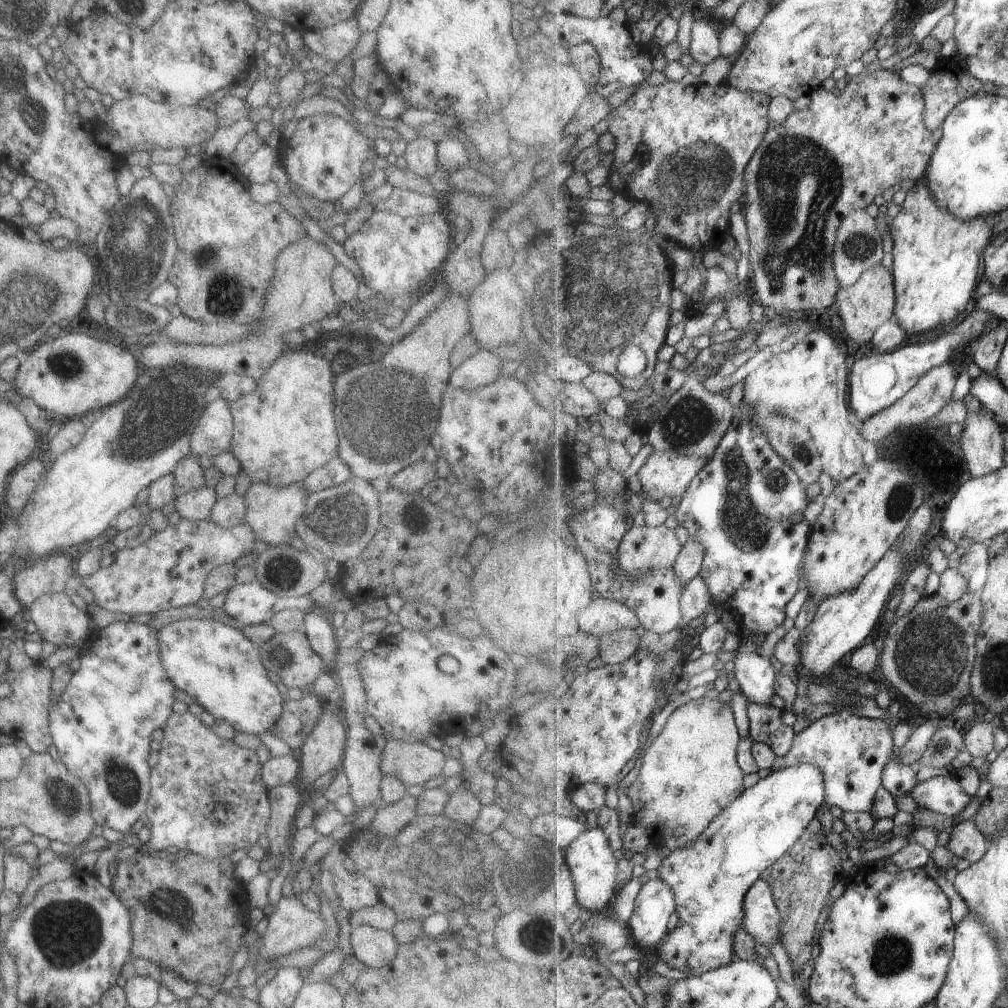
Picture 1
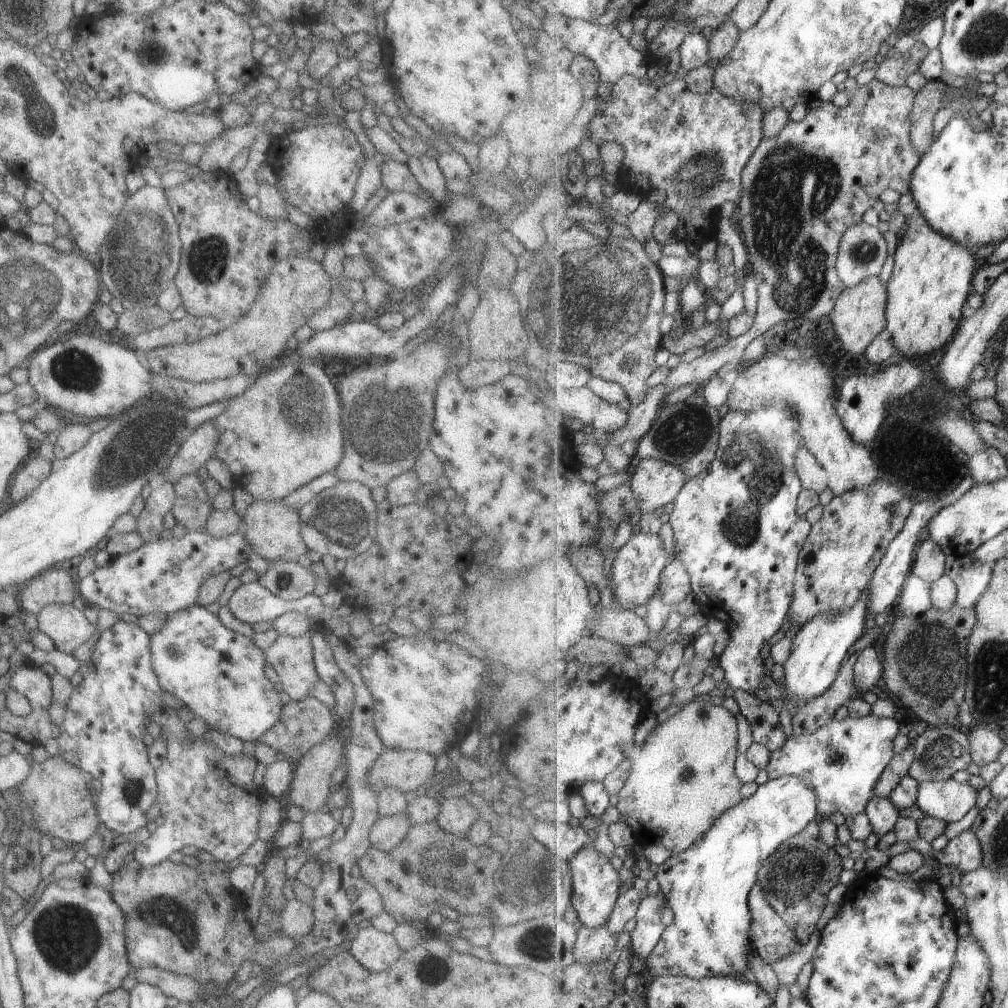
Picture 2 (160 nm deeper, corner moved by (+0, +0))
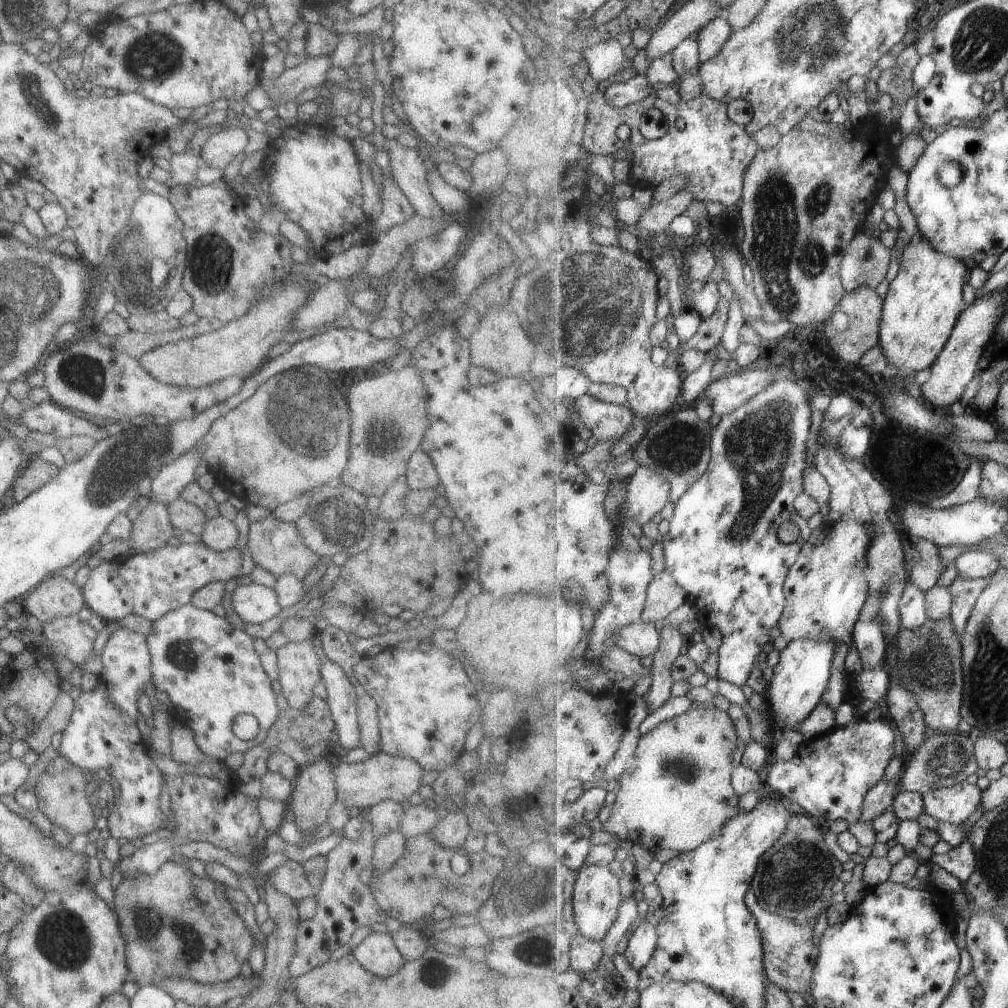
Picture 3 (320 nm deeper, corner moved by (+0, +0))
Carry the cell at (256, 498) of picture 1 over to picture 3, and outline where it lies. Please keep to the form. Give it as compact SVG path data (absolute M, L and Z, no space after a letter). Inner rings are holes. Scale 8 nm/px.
M269 515L263 520L249 523L247 548L251 560L273 576L293 575L300 581L319 561L325 561L303 546L294 523L284 523Z

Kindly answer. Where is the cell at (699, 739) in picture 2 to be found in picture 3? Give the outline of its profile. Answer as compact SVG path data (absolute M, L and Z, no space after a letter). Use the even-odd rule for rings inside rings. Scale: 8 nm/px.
M699 706L691 707L685 714L676 716L671 720L661 722L657 728L645 733L638 740L630 767L626 769L620 776L620 785L616 793L616 799L613 805L613 812L611 818L603 824L604 830L612 836L617 836L620 840L629 840L632 844L637 843L647 846L652 849L673 849L679 853L688 853L702 844L713 840L717 835L722 832L724 824L732 819L734 816L740 814L740 796L735 792L732 783L732 774L734 773L734 752L738 744L738 734L736 731L736 724L733 722L732 717L728 712L717 710L712 706Z

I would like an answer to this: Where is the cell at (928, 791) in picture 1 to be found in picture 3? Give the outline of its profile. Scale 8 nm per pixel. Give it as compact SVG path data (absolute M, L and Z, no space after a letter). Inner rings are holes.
M965 781L952 787L934 787L924 795L925 810L938 821L963 825L963 822L982 804L983 792Z

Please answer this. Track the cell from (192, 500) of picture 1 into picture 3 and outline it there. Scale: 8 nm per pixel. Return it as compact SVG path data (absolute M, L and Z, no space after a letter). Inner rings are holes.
M179 497L168 502L166 507L168 508L170 525L173 528L194 535L200 534L206 521L202 510Z

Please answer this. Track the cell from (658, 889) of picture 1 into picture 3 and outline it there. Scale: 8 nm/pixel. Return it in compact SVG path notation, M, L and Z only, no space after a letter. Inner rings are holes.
M642 921L634 930L623 954L635 972L649 964L657 950L658 940L658 927L653 924Z

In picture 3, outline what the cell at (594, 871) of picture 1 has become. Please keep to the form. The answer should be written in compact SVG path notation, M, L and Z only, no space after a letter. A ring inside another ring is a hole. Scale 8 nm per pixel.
M585 864L580 868L574 890L574 919L579 925L579 934L594 941L603 941L616 922L623 902L619 877L607 866Z

